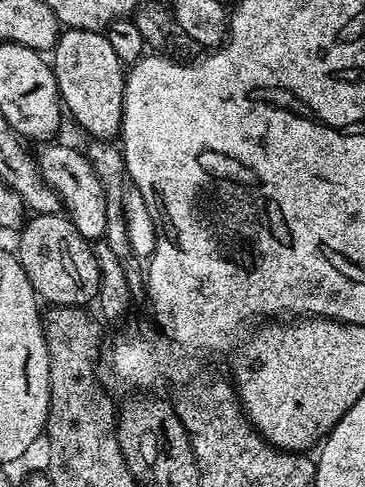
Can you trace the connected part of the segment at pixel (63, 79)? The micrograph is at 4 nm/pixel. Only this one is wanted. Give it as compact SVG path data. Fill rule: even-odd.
M65 28L57 37L57 45L51 50L51 67L55 74L61 103L73 115L74 120L99 142L109 142L121 131L123 94L125 93L126 65L121 63L119 54L111 42L107 42L104 31L92 32L82 28Z

